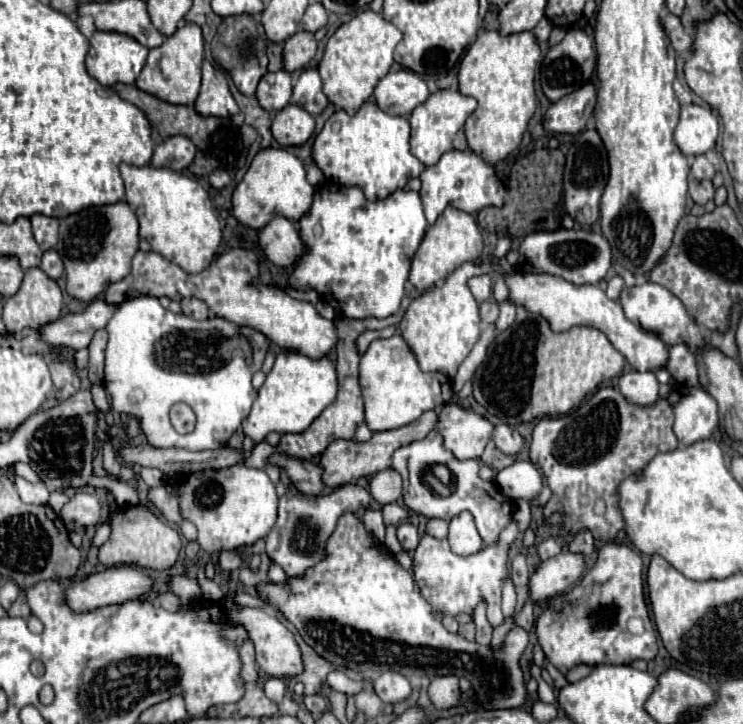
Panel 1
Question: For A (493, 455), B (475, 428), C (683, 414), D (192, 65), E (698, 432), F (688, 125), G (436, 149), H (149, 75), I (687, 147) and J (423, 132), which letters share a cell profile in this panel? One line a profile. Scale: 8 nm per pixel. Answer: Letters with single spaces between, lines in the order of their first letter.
A
B
C E
D H
F I
G J

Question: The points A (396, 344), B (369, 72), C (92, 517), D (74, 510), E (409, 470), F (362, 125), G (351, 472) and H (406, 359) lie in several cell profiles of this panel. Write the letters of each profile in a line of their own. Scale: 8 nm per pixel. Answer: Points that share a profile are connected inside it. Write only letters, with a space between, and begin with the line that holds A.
A H
B
C D
E
F
G

